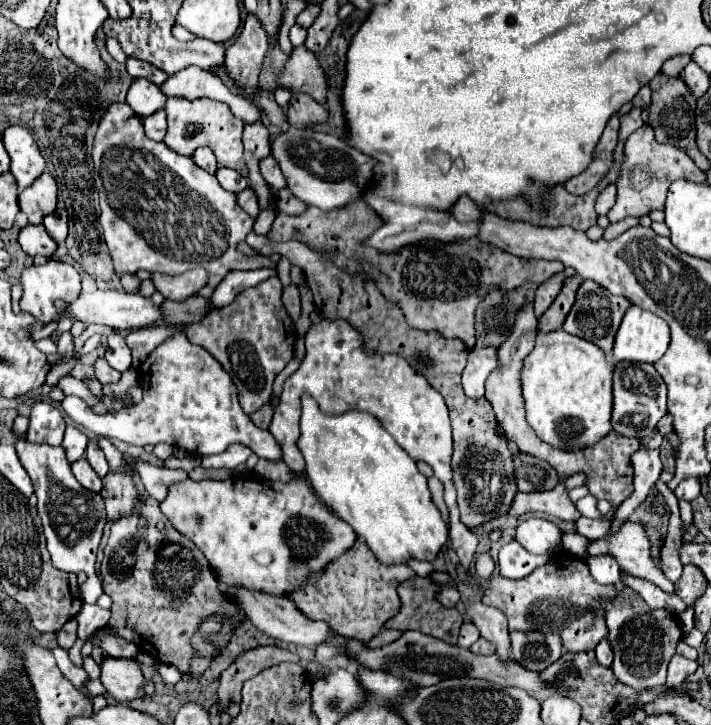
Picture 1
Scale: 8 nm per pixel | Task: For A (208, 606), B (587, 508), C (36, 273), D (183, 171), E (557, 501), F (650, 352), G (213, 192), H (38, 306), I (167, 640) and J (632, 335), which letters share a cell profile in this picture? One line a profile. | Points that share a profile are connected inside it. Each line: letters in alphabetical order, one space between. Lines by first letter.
A I
B
C H
D G
E
F J

